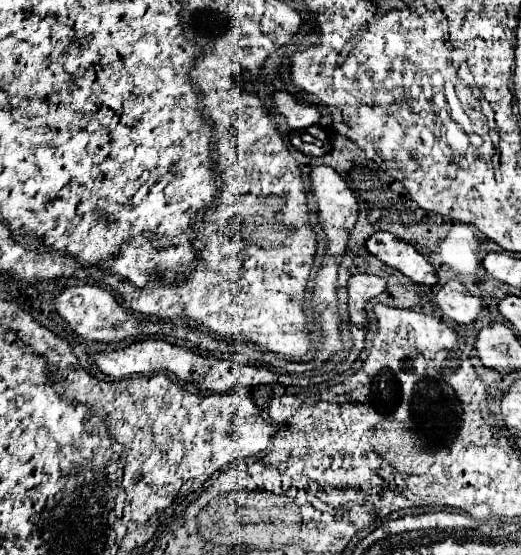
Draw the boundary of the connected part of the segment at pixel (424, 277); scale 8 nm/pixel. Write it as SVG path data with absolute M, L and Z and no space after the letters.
M378 231L372 237L368 237L366 247L382 263L402 271L414 283L420 283L420 285L438 283L438 275L436 275L436 269L432 267L432 263L428 263L428 259L424 255L420 255L412 245L398 239L396 235Z

